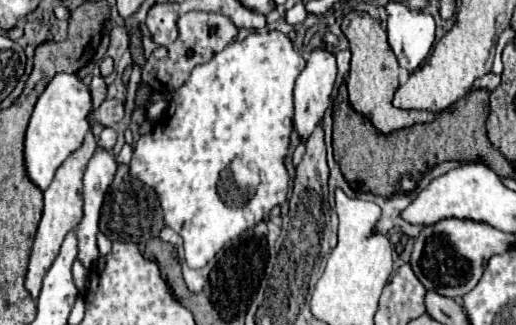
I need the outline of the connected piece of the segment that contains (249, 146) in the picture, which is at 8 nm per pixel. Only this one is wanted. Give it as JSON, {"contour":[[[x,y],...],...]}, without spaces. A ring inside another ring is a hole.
{"contour":[[[277,30],[253,32],[241,42],[231,42],[225,50],[217,52],[211,62],[195,66],[185,86],[173,92],[171,104],[163,118],[155,124],[153,132],[141,136],[135,144],[129,174],[155,190],[161,202],[165,226],[173,228],[185,242],[185,260],[189,268],[203,268],[225,242],[245,230],[251,230],[271,212],[273,206],[283,204],[287,198],[289,176],[285,170],[285,156],[293,130],[293,84],[303,68],[305,60],[295,52],[287,34]],[[237,156],[247,158],[247,164],[253,164],[253,170],[261,174],[261,184],[245,206],[233,208],[219,198],[217,180],[219,172],[225,170]]]}

